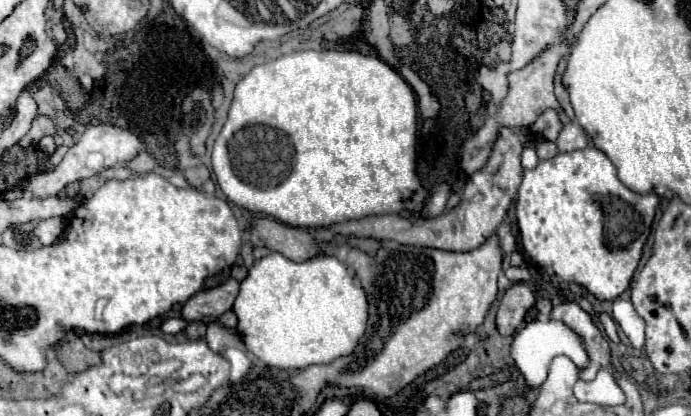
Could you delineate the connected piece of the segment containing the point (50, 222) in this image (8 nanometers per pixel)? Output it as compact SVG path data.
M50 217L50 219L42 219L36 223L34 227L34 235L40 239L42 245L52 245L62 237L64 231L64 221L62 217Z

